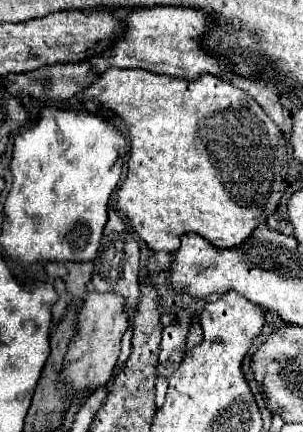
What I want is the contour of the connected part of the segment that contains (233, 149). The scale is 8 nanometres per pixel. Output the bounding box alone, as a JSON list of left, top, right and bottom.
[77,68,287,252]

